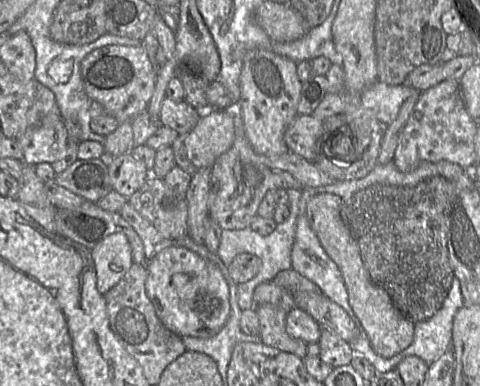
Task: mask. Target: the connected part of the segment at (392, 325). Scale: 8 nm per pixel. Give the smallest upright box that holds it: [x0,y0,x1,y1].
[306,193,415,358]

